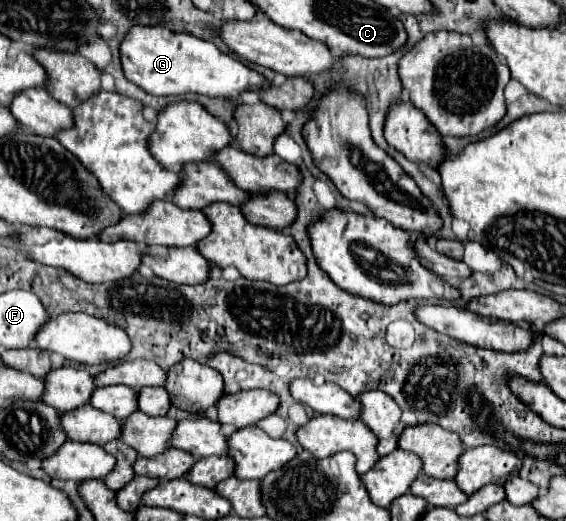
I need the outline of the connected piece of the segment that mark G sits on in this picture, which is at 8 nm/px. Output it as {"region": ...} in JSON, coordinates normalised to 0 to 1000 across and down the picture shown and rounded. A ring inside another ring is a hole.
{"region":[[[283,50],[230,54],[212,81],[212,119],[219,146],[272,184],[314,184],[350,177],[364,184],[389,184],[417,192],[438,165],[463,165],[470,154],[442,134],[424,115],[392,104],[375,81],[353,77],[339,65],[307,65]]]}

